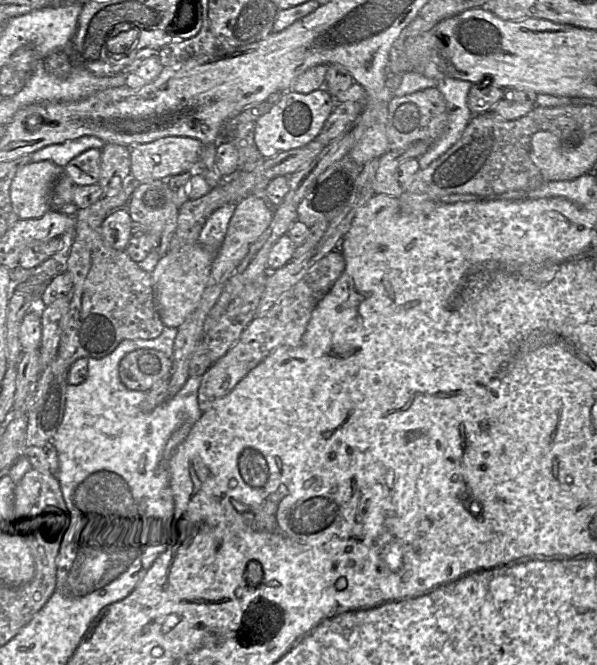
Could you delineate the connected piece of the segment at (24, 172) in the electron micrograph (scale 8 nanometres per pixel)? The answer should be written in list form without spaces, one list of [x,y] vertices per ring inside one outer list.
[[[50,160],[32,162],[18,170],[10,198],[19,219],[37,219],[51,209],[50,197],[64,168]]]

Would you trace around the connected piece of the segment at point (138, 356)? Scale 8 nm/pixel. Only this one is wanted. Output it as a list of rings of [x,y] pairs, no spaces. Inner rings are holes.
[[[155,349],[127,353],[119,364],[119,377],[129,390],[148,392],[158,381],[169,378],[172,358]]]

